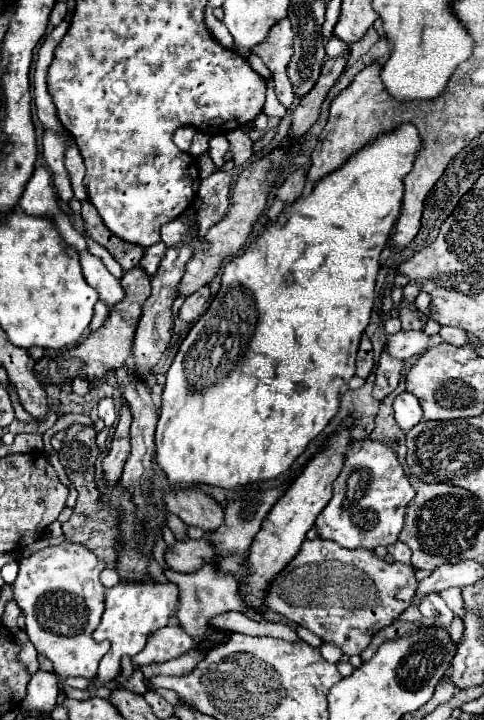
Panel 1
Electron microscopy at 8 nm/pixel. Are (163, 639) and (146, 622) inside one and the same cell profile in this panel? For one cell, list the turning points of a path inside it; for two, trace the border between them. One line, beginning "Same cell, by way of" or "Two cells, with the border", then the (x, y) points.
Two cells, with the border (132, 657), (142, 653), (142, 650), (146, 648), (148, 640), (155, 631), (165, 628), (172, 621)

